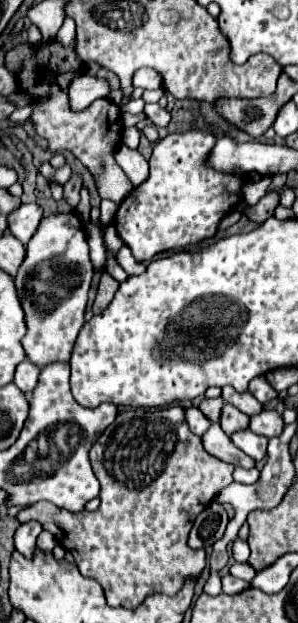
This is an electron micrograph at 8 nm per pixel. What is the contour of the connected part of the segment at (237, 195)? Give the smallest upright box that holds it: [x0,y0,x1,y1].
[116,130,242,262]

